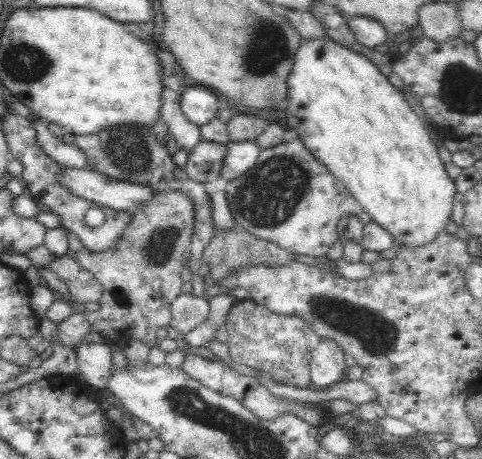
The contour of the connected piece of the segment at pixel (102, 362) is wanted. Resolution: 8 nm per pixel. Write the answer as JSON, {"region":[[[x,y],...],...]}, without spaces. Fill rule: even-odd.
{"region":[[[85,339],[74,346],[78,359],[77,374],[96,390],[104,391],[114,368],[111,346]]]}

